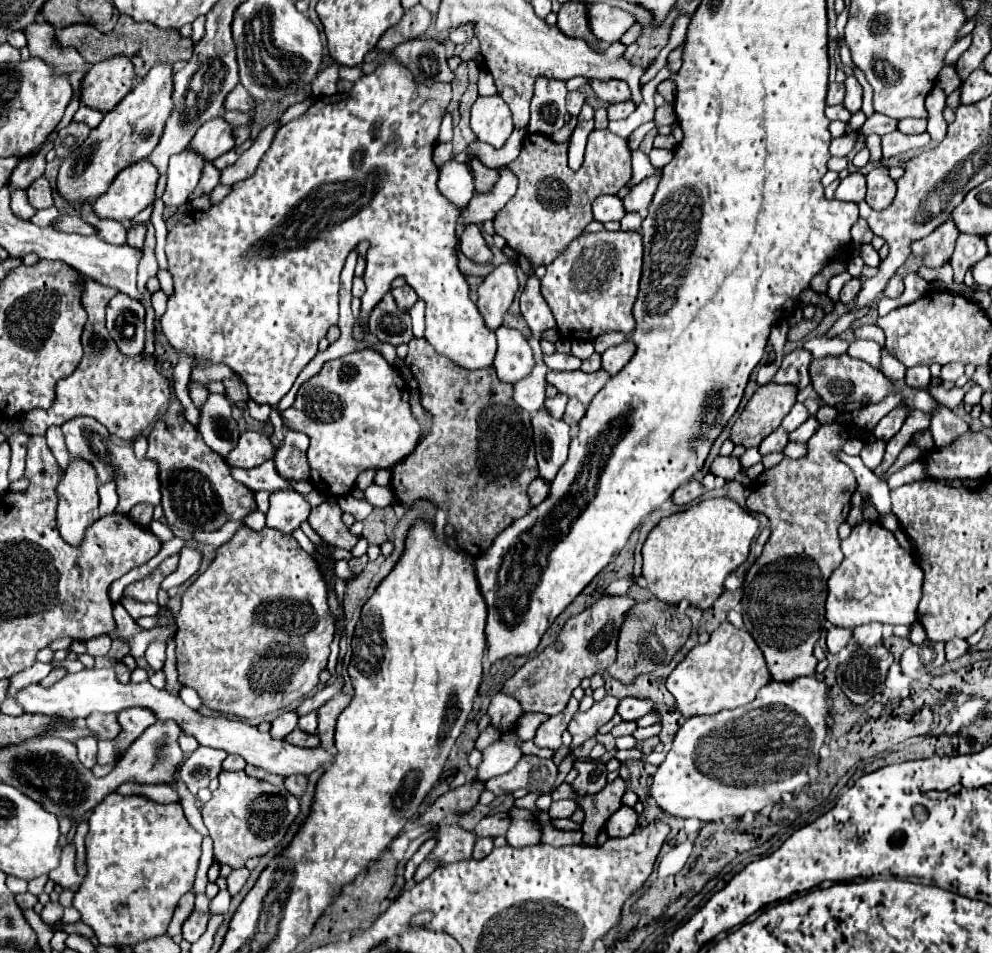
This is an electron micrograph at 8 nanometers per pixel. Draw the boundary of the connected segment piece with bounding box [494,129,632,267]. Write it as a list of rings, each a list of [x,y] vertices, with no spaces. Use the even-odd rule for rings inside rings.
[[[608,129],[592,131],[584,163],[574,173],[568,167],[568,143],[558,145],[546,135],[528,133],[518,159],[508,165],[520,179],[520,185],[516,195],[496,215],[496,233],[504,237],[516,253],[526,255],[534,267],[552,263],[592,221],[592,201],[606,193],[618,193],[628,183],[632,177],[630,153],[626,139]]]

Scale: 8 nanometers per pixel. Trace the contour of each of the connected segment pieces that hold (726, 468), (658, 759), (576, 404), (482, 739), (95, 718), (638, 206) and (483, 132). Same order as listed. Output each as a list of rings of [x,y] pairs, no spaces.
[[[728,455],[728,457],[716,457],[714,463],[710,465],[710,473],[716,475],[716,477],[722,477],[726,481],[732,481],[740,473],[740,461],[736,457],[732,457],[732,455]]]
[[[659,743],[652,753],[648,756],[648,760],[644,765],[645,771],[649,775],[653,775],[660,763],[664,761],[665,756],[666,756],[666,751],[664,749],[664,745],[662,743]]]
[[[570,397],[566,405],[566,413],[564,413],[562,419],[564,419],[568,425],[572,425],[572,431],[576,431],[574,425],[584,417],[584,413],[586,413],[586,407],[584,407],[576,397]]]
[[[494,727],[484,729],[484,731],[478,735],[478,739],[476,739],[476,749],[478,749],[478,751],[482,751],[482,749],[484,749],[484,747],[488,747],[488,743],[492,743],[498,735],[500,735],[500,731],[498,731],[498,729],[494,729]]]
[[[92,713],[86,717],[86,727],[96,731],[100,739],[114,739],[120,733],[120,725],[116,723],[116,715]]]
[[[648,177],[648,179],[644,179],[642,183],[638,183],[636,187],[632,187],[630,193],[622,199],[622,201],[624,201],[624,211],[626,211],[626,213],[632,213],[632,211],[636,211],[636,213],[646,213],[648,203],[652,201],[654,191],[656,191],[656,187],[658,187],[658,179],[660,179],[660,177]]]
[[[500,95],[476,99],[470,113],[470,127],[478,141],[490,143],[496,149],[500,149],[514,131],[510,109]]]

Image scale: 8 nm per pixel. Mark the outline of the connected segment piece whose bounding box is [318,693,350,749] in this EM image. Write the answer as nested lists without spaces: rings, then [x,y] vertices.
[[[340,693],[318,709],[318,737],[324,749],[334,745],[334,725],[338,715],[348,707],[348,703],[350,703],[350,697]]]

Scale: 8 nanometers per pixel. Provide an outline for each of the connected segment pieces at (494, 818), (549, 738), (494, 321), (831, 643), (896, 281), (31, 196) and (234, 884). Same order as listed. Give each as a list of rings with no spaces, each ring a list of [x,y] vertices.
[[[506,813],[488,815],[476,825],[474,833],[476,833],[476,837],[500,837],[500,835],[506,835],[508,823],[510,823],[510,819]]]
[[[570,699],[566,709],[560,711],[558,715],[552,715],[548,717],[536,731],[536,737],[534,737],[534,743],[536,747],[546,747],[546,749],[558,749],[562,745],[562,733],[566,731],[572,715],[578,711],[578,699]]]
[[[504,263],[496,267],[478,287],[478,309],[484,319],[488,331],[496,331],[502,325],[502,317],[514,301],[518,291],[516,267],[512,263]]]
[[[828,627],[826,631],[826,645],[830,653],[838,653],[840,649],[844,649],[848,645],[848,641],[852,639],[852,629],[840,629],[840,627]]]
[[[894,275],[894,277],[888,281],[888,285],[886,285],[886,289],[884,289],[884,295],[890,297],[890,299],[896,299],[896,297],[902,295],[902,291],[904,291],[902,277],[900,277],[900,275]]]
[[[44,177],[36,179],[26,189],[26,195],[28,195],[28,203],[34,209],[46,209],[46,207],[52,207],[54,205],[54,201],[52,201],[52,187],[50,187],[50,183]]]
[[[242,867],[242,869],[234,869],[234,871],[226,877],[230,895],[236,895],[236,893],[242,889],[242,885],[244,885],[246,879],[248,879],[248,875],[250,875],[250,871],[248,871],[246,867]]]

